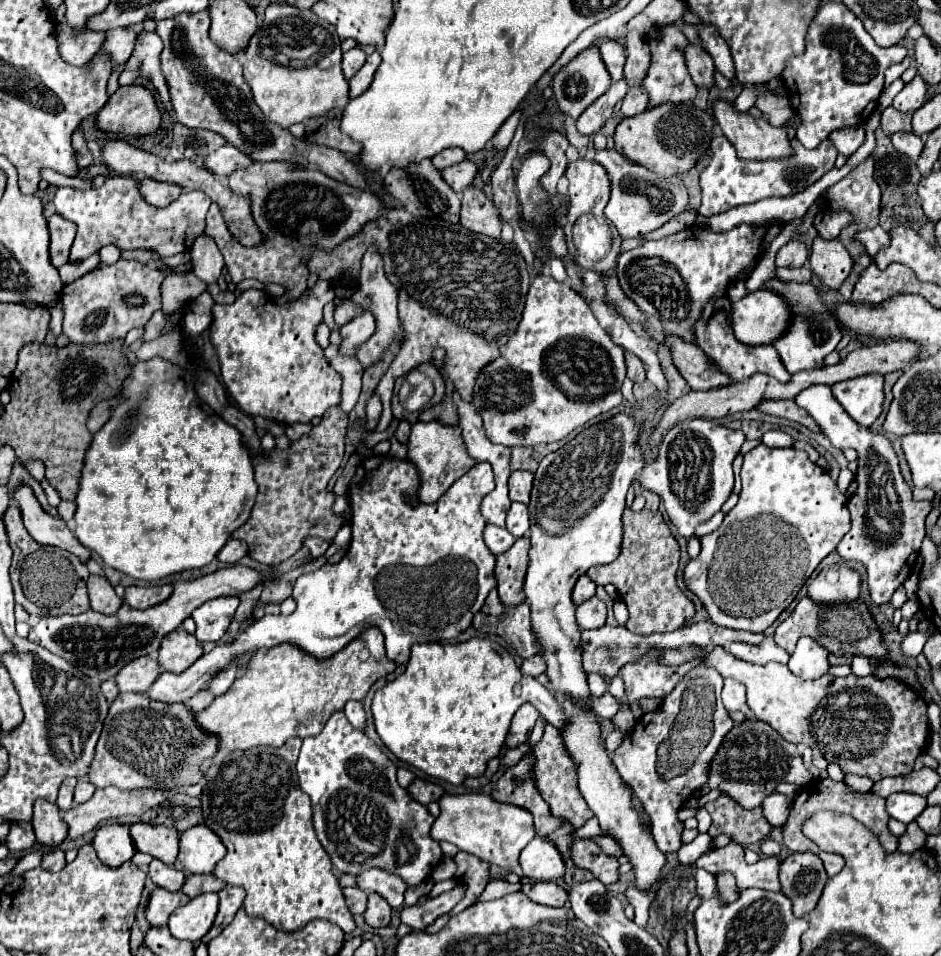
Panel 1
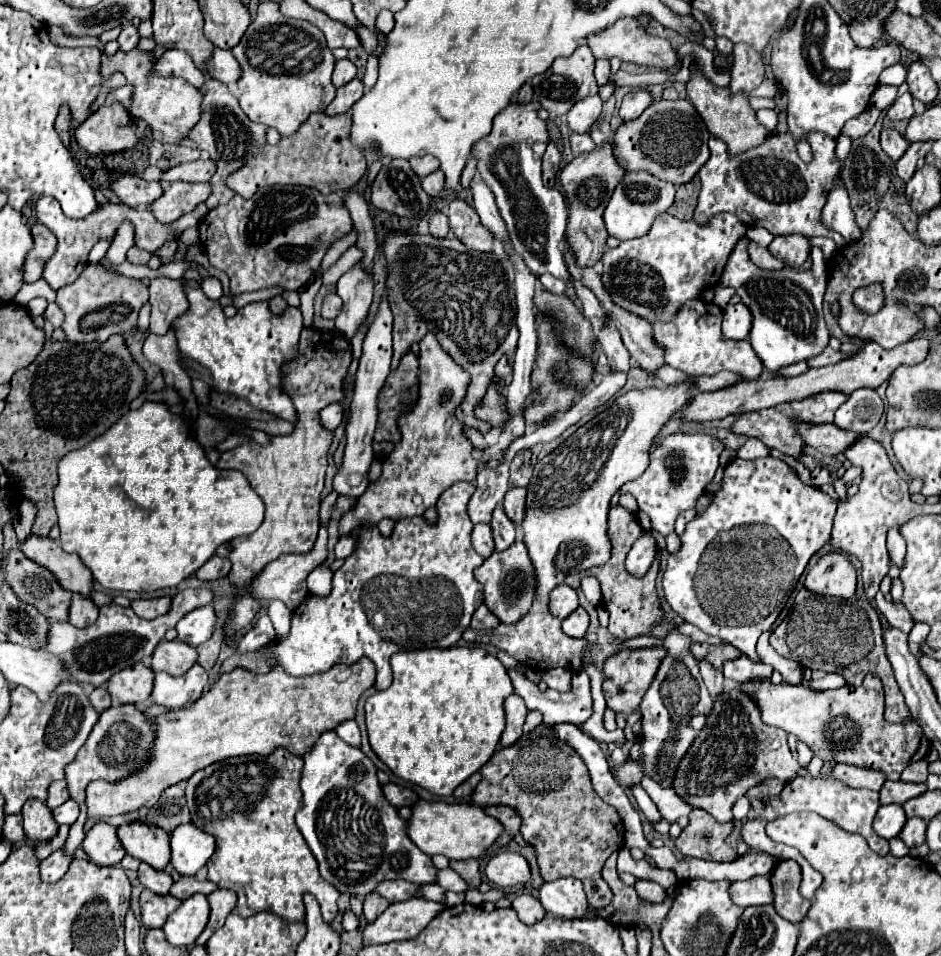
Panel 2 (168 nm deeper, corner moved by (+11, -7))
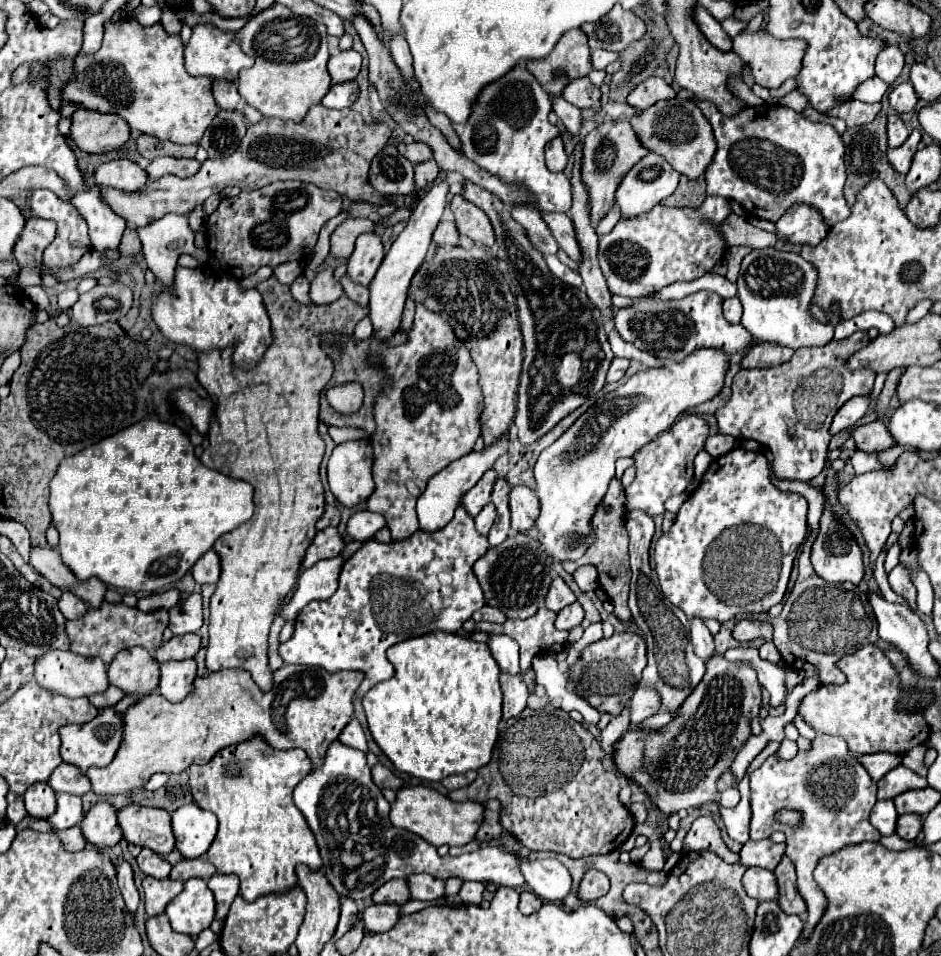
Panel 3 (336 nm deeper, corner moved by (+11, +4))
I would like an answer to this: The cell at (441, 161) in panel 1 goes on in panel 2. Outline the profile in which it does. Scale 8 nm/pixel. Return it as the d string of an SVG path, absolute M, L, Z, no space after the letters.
M433 156L411 158L411 160L409 160L409 164L413 166L413 170L417 172L417 176L419 176L419 178L423 178L423 176L427 176L427 174L431 174L431 172L439 170L439 166L441 166L441 162L439 162L437 158L433 158Z

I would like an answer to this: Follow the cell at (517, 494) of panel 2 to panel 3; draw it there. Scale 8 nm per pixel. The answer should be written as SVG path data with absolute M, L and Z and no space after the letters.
M513 487L511 489L511 529L513 531L529 531L539 517L539 501L537 495L529 487Z

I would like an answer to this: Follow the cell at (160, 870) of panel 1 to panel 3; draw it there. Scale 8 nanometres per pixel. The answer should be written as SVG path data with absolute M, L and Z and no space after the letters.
M143 849L143 851L139 853L137 865L139 865L139 869L141 869L145 875L151 875L151 877L155 877L155 879L169 877L169 871L171 871L169 861L165 861L165 859L159 857L155 851L149 851L149 849Z

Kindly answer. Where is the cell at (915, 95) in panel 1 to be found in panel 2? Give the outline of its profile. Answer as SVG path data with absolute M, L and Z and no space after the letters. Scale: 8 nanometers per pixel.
M903 92L887 110L887 118L891 120L909 120L913 116L913 96L909 92Z

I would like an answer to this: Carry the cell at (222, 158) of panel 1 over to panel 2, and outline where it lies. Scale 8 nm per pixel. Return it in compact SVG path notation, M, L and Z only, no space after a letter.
M195 160L195 162L187 162L187 164L181 164L181 166L175 166L171 170L167 170L161 178L163 184L171 184L171 182L177 182L177 180L183 180L183 182L191 182L191 184L197 184L197 182L209 182L209 178L215 174L217 166L213 160Z

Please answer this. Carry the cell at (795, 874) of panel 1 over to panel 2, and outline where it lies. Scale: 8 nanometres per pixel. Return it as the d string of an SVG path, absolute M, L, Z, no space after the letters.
M783 860L771 872L775 910L785 920L797 924L805 918L811 908L811 902L799 894L801 886L801 868L793 860Z

